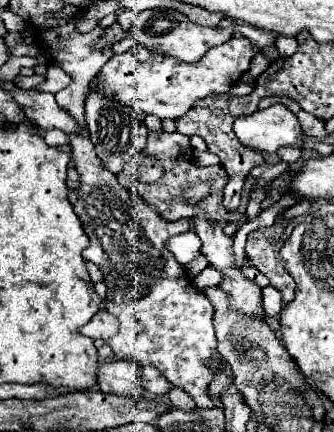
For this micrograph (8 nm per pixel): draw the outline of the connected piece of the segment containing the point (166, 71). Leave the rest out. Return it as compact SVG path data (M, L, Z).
M230 39L224 45L212 47L196 63L184 63L170 55L158 55L148 51L144 45L136 43L122 55L114 55L100 73L92 79L90 91L102 91L106 97L112 97L118 103L140 109L146 115L158 119L180 119L198 99L208 95L222 95L248 71L254 57L250 39Z

